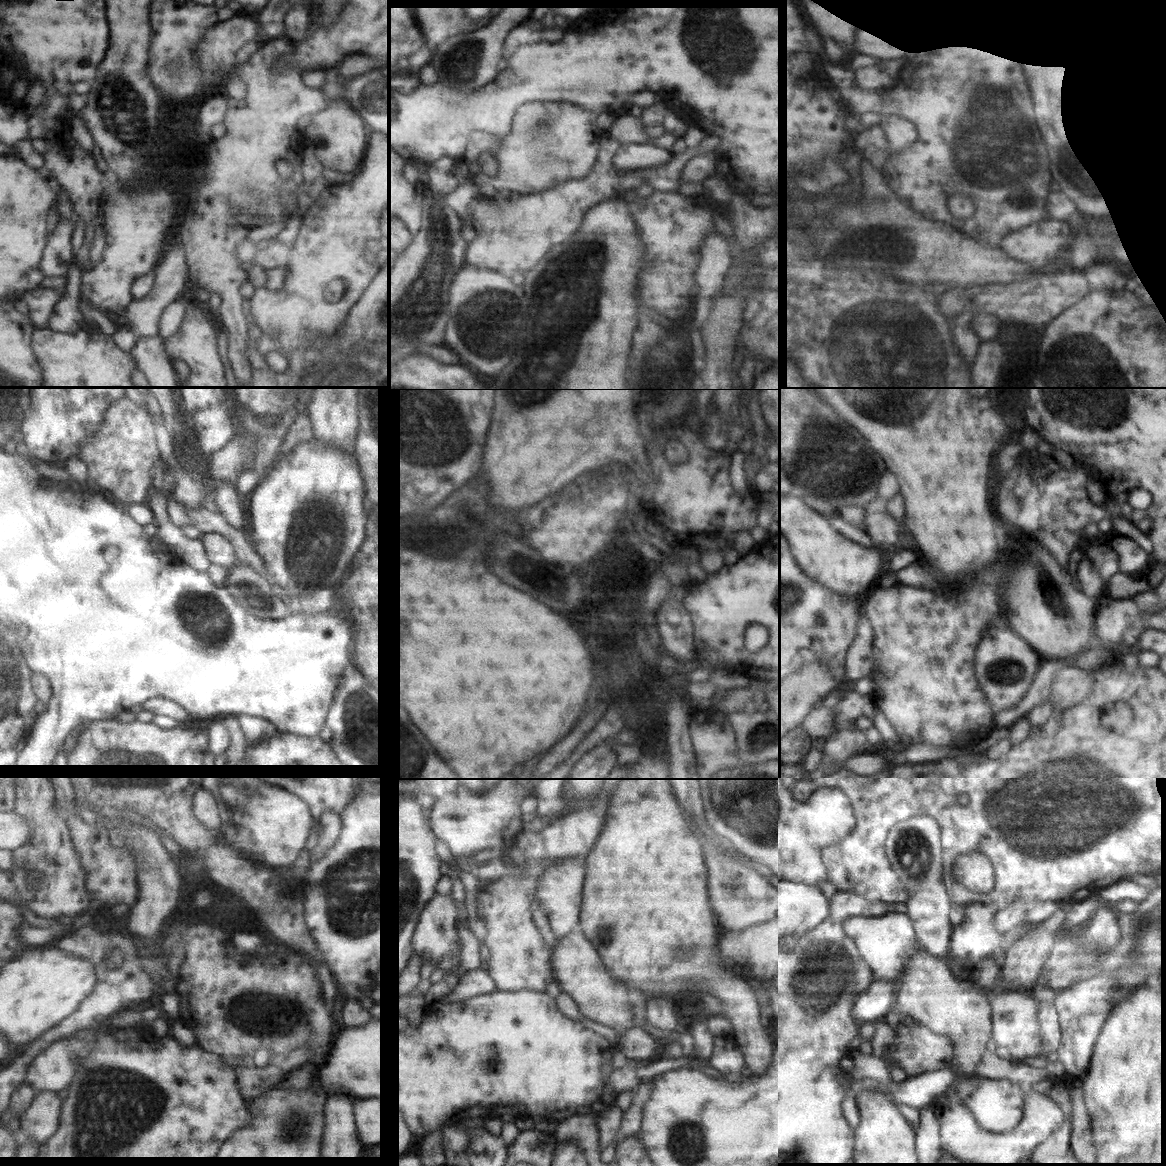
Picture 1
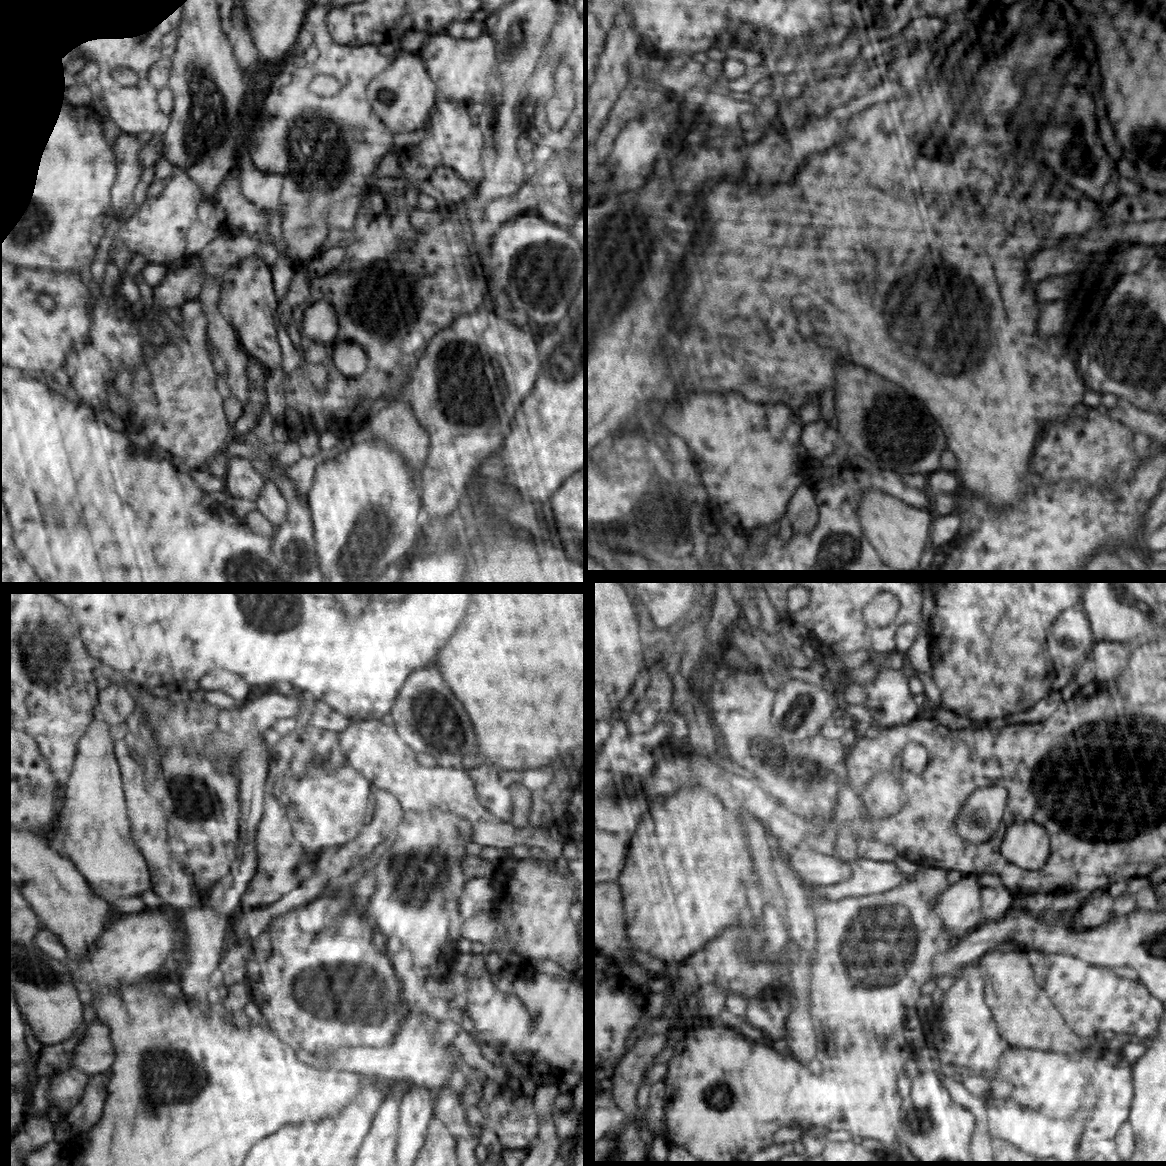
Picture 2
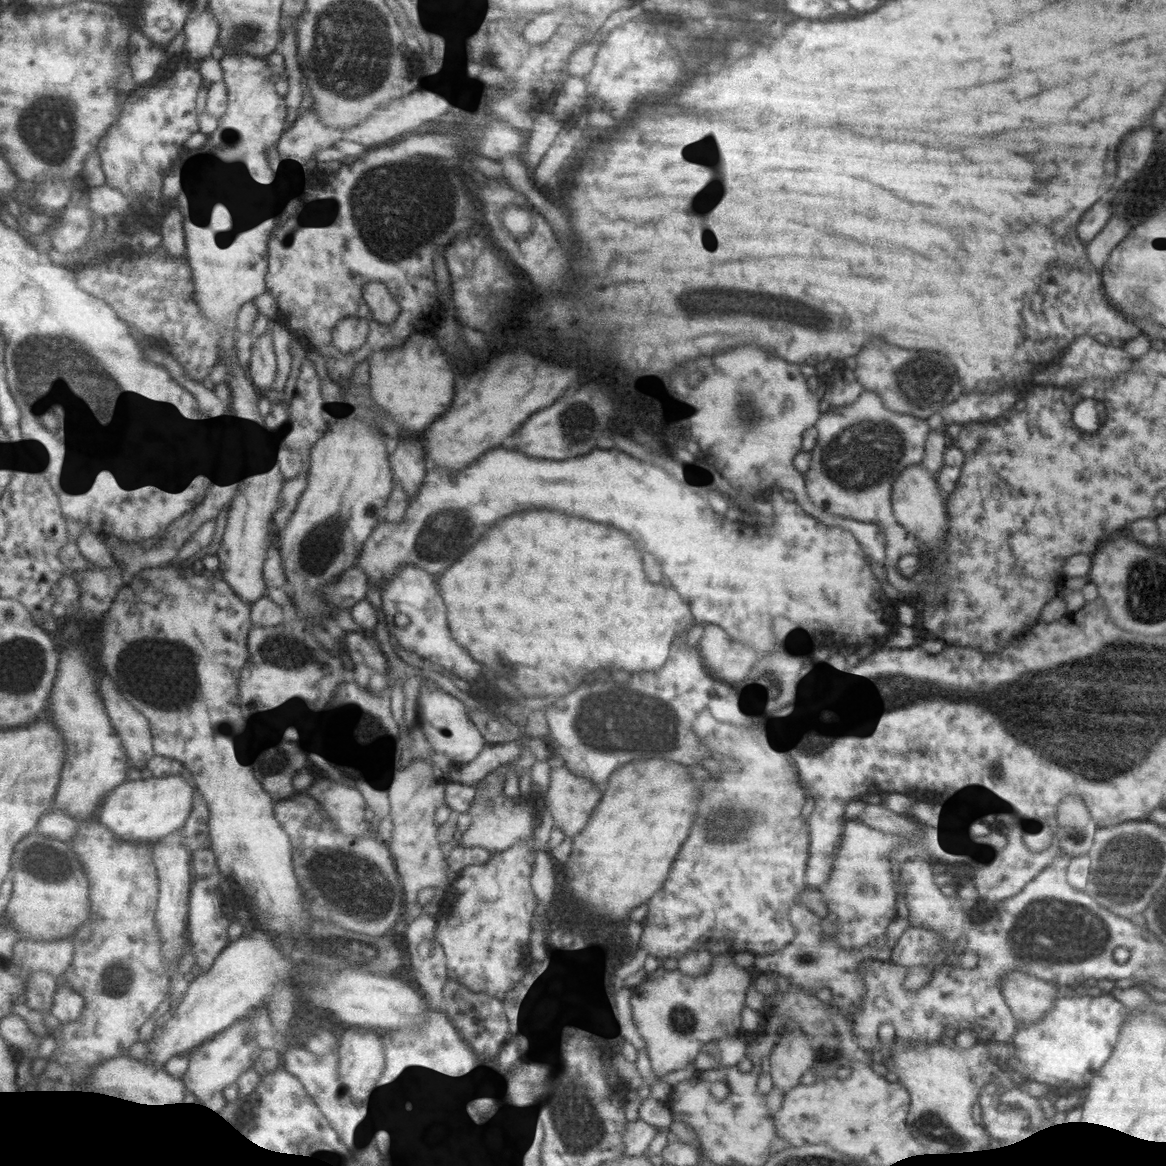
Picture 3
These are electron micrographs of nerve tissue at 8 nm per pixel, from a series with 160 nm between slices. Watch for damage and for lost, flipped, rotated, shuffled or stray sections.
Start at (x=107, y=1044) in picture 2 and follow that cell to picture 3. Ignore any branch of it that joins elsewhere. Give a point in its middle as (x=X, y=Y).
(x=57, y=956)

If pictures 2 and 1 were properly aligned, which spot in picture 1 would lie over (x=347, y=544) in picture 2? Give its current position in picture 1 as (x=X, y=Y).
(x=286, y=576)

